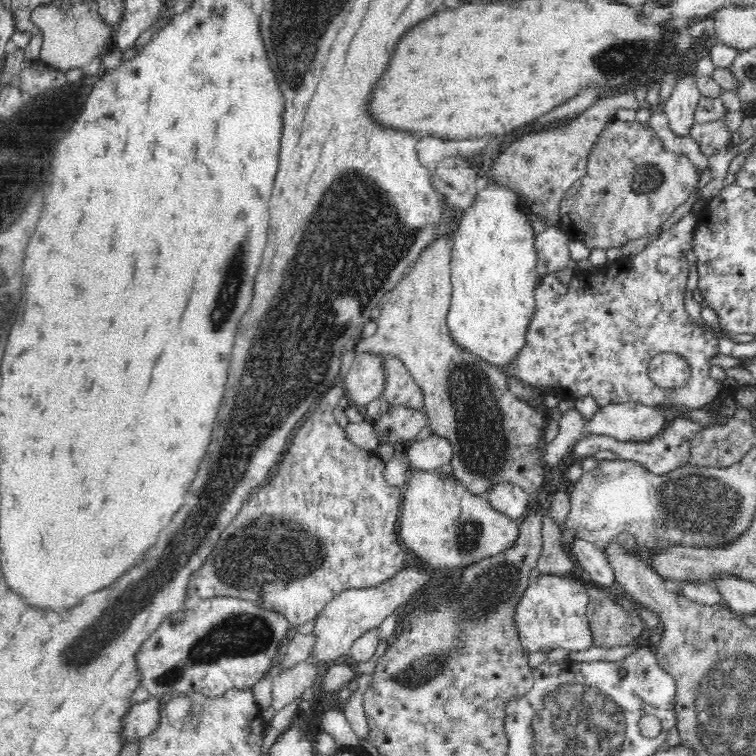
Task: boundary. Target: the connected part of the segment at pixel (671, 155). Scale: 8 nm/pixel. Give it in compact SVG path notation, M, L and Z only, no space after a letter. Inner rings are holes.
M613 119L608 121L597 138L597 147L588 155L586 170L574 180L562 194L558 204L558 223L571 240L580 240L590 249L598 247L620 247L630 239L657 234L676 208L688 202L700 175L688 154L676 153L676 150L664 150L664 142L651 127L633 122Z

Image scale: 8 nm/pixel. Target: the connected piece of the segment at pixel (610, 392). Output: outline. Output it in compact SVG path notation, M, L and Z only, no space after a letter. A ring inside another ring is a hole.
M687 214L671 226L670 232L661 232L658 239L635 256L622 255L616 261L604 267L594 267L589 272L578 270L567 285L550 272L540 278L535 290L535 313L528 329L528 346L514 364L516 377L532 387L538 386L548 393L557 393L572 402L592 393L596 395L600 407L610 402L631 401L654 408L670 401L671 396L667 396L666 391L660 390L649 378L647 367L651 358L670 353L686 358L692 371L692 380L686 388L672 393L672 399L692 409L708 403L721 388L721 384L717 384L710 376L707 362L707 358L720 353L720 338L712 329L702 331L684 309L684 292L689 289L689 273L683 252L691 249L696 216Z

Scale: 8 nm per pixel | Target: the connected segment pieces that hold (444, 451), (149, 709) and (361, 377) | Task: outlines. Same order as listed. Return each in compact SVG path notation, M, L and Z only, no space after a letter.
M429 434L422 440L409 442L405 452L411 470L433 471L448 464L452 447L444 437Z
M150 697L142 703L131 703L130 708L118 716L118 732L120 746L134 744L138 739L148 736L156 730L160 715L158 715L158 699Z
M362 354L354 358L346 377L340 383L349 403L363 410L370 402L381 399L383 394L381 358L372 354Z

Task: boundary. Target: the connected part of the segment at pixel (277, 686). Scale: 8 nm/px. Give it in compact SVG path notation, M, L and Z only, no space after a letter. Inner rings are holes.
M302 661L273 678L270 709L282 710L304 694L316 680L316 666Z

